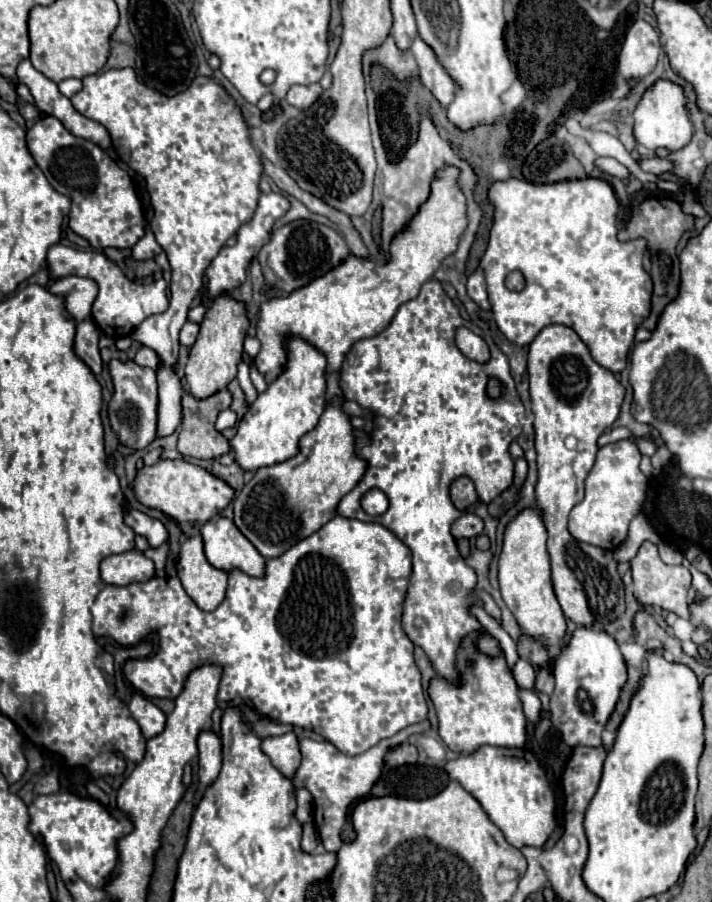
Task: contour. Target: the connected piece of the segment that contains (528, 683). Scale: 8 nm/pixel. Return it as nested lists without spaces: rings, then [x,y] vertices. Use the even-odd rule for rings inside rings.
[[[520,658],[518,668],[514,668],[514,679],[520,688],[532,688],[534,680],[536,680],[536,672],[534,672],[532,664]]]

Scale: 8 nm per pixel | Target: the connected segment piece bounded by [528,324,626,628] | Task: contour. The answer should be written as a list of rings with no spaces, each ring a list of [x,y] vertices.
[[[560,324],[538,332],[528,348],[528,380],[536,430],[538,484],[536,508],[548,530],[548,552],[552,560],[552,582],[558,602],[578,626],[598,626],[620,618],[626,610],[624,582],[616,570],[612,552],[578,542],[568,532],[568,514],[584,496],[584,478],[594,466],[600,434],[612,424],[624,400],[624,388],[614,374],[594,362],[588,346],[578,334]]]

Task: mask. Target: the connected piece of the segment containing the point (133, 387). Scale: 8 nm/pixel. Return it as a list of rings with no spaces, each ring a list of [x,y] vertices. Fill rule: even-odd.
[[[110,362],[110,374],[114,380],[114,396],[108,408],[110,424],[118,432],[120,442],[134,450],[146,448],[156,438],[156,416],[158,416],[158,384],[152,368],[142,368],[136,362]]]

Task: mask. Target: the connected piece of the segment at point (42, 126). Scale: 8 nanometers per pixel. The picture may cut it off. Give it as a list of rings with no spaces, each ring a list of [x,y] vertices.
[[[44,116],[40,118],[30,130],[28,130],[28,148],[36,160],[36,164],[40,166],[40,170],[44,172],[44,176],[48,178],[48,182],[62,194],[68,194],[72,198],[72,210],[68,214],[70,218],[70,228],[86,238],[96,250],[104,250],[108,246],[116,246],[116,248],[132,248],[142,236],[144,236],[144,214],[138,202],[138,196],[134,192],[132,180],[130,176],[96,144],[82,140],[78,136],[74,136],[70,130],[64,128],[64,124],[54,118],[54,116]]]

